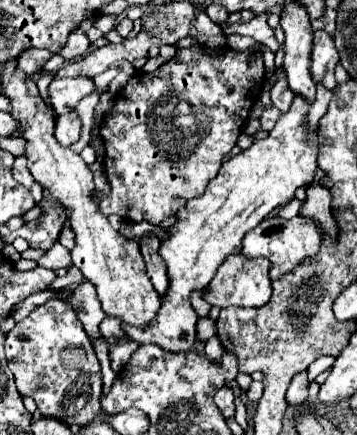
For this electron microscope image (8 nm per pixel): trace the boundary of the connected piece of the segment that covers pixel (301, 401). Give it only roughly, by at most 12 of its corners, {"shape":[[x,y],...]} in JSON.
{"shape":[[306,372],[292,378],[286,402],[302,408],[308,402]]}

